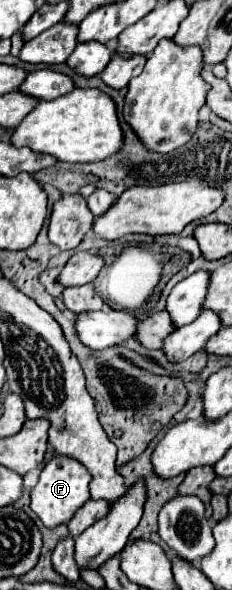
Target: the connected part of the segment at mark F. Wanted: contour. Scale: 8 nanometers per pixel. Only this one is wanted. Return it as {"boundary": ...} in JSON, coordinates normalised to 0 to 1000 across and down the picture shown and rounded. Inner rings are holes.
{"boundary":[[[228,773],[177,797],[168,817],[134,831],[134,864],[177,878],[177,885],[211,895],[297,885],[306,875],[332,868],[341,858],[358,858],[392,837],[384,837],[384,800],[306,773]]]}

